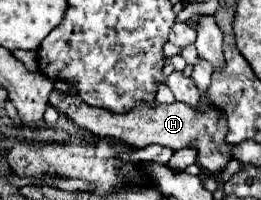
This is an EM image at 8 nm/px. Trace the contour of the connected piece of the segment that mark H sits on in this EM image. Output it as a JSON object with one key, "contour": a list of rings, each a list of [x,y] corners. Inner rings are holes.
{"contour":[[[60,90],[50,92],[50,104],[68,114],[72,122],[76,122],[82,128],[88,128],[96,136],[110,136],[116,140],[122,140],[130,146],[144,148],[148,144],[160,144],[168,146],[172,150],[180,150],[186,146],[192,146],[198,150],[198,162],[208,172],[220,172],[230,160],[232,160],[232,144],[226,144],[226,116],[218,112],[216,108],[210,108],[206,112],[198,112],[196,108],[172,102],[172,104],[156,104],[154,108],[134,108],[134,112],[126,112],[118,116],[116,112],[106,112],[104,108],[94,108],[82,102],[78,96],[68,96]]]}

